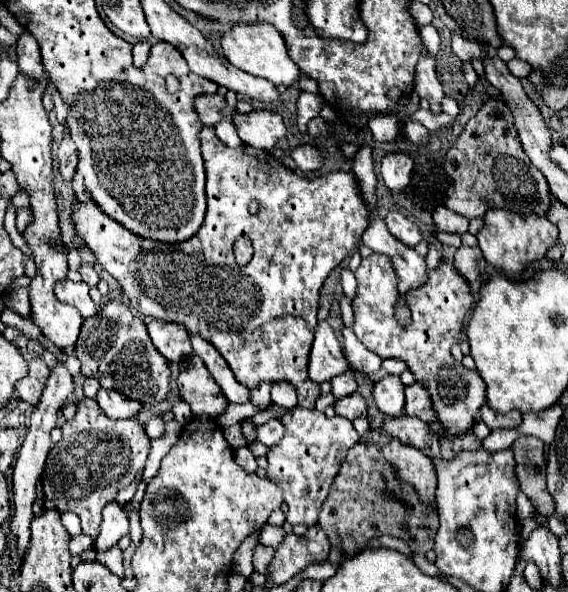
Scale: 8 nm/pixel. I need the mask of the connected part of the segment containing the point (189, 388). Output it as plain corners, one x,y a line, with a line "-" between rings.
192,355
180,365
176,383
180,397
192,407
192,415
196,419
214,421
228,407
228,401
224,399
220,387
216,387
216,381
212,375
208,375
208,369
198,355

